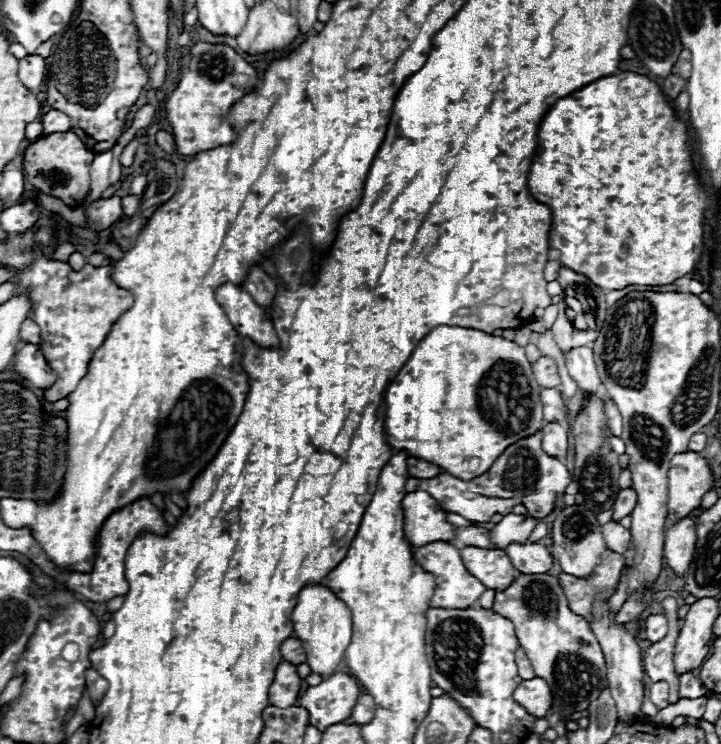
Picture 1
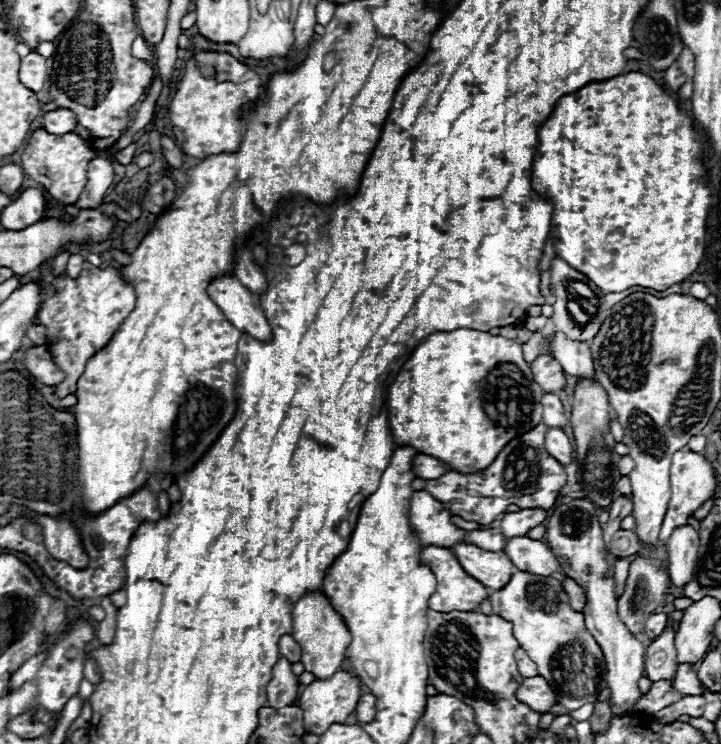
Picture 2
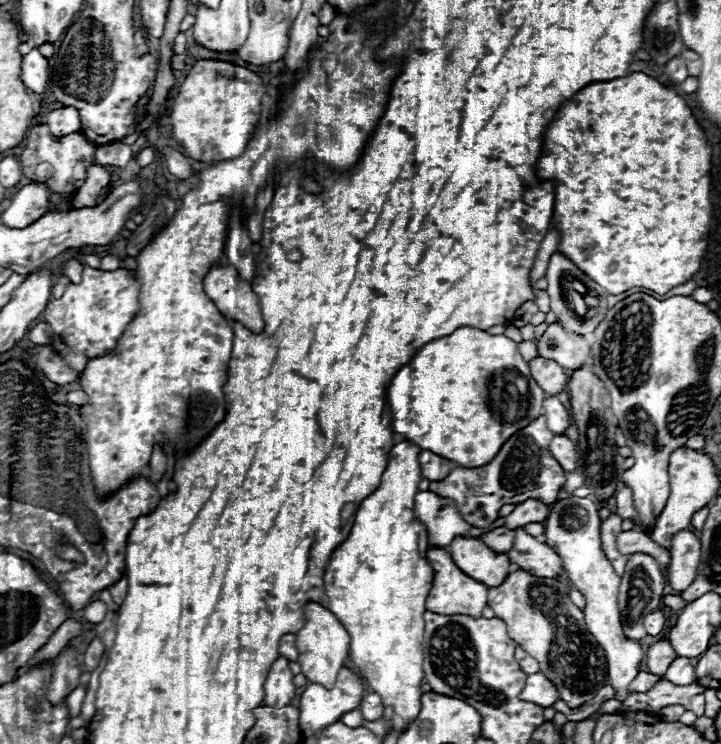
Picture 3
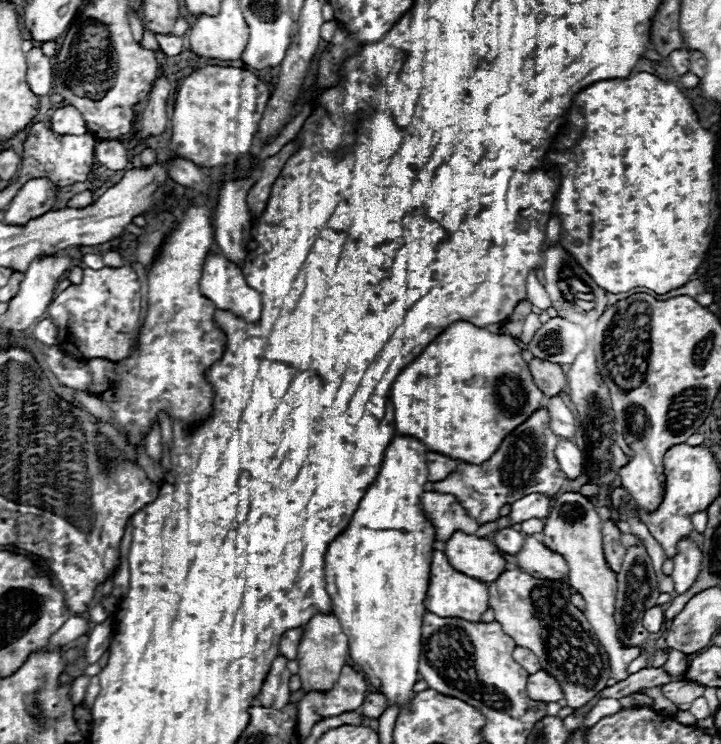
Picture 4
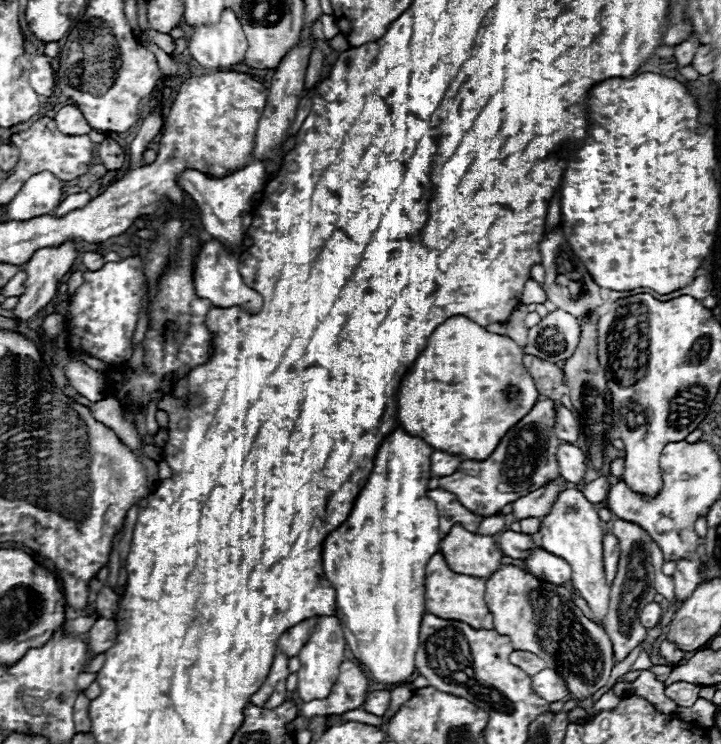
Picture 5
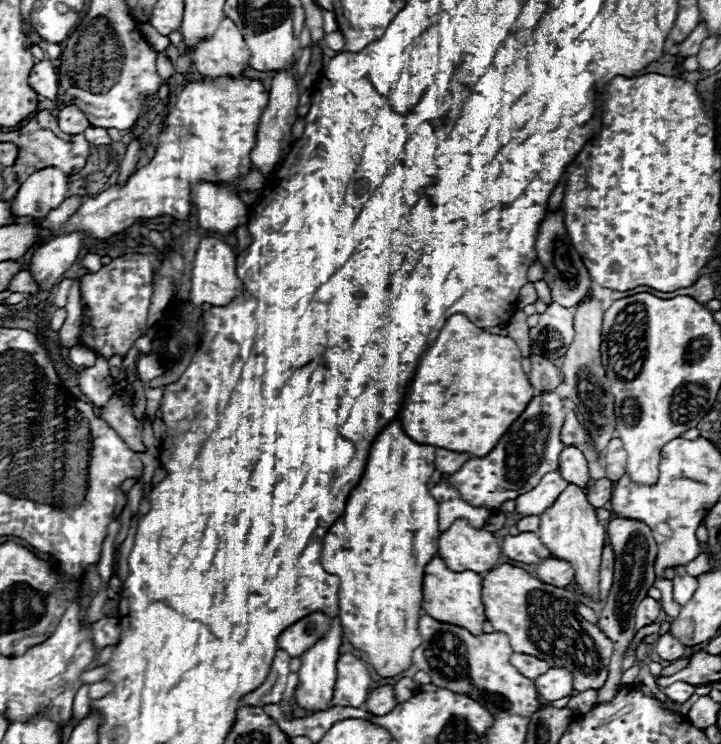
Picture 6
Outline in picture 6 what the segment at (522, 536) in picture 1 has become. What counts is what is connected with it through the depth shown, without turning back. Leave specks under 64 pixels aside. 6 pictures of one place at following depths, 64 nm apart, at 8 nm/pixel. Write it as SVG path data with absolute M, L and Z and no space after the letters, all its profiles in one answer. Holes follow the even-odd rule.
M560 470L548 472L534 490L514 500L516 512L520 512L522 516L540 516L542 512L546 512L546 508L550 508L550 504L554 504L554 500L566 486L568 482L560 476Z

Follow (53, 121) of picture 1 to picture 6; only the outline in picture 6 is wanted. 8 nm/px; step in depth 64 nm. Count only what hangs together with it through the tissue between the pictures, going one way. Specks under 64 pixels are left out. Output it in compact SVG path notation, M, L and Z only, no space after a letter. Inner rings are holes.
M78 106L62 108L58 112L58 124L66 134L82 134L90 126L90 122L86 120L84 112Z

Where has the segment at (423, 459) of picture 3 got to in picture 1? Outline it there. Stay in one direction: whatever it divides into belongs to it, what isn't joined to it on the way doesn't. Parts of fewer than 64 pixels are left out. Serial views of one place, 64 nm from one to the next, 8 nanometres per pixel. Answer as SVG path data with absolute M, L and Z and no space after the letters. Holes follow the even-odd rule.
M408 458L408 474L410 478L434 478L438 474L442 474L444 470L430 464L430 462L424 462L424 460L418 460L418 458Z

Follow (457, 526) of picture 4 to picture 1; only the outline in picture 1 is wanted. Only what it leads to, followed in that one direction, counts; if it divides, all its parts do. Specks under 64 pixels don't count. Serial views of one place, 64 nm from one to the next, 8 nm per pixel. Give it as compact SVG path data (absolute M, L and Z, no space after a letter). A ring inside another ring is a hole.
M408 492L402 500L402 508L406 540L410 540L412 546L454 540L454 526L446 520L446 512L428 492Z

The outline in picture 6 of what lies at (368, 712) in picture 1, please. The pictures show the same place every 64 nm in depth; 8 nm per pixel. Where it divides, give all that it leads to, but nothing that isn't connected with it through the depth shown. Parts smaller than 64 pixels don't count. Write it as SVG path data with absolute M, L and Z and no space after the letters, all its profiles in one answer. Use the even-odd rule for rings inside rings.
M380 686L372 690L366 698L366 710L372 712L374 716L384 716L394 710L396 700L394 700L394 688L392 686Z

